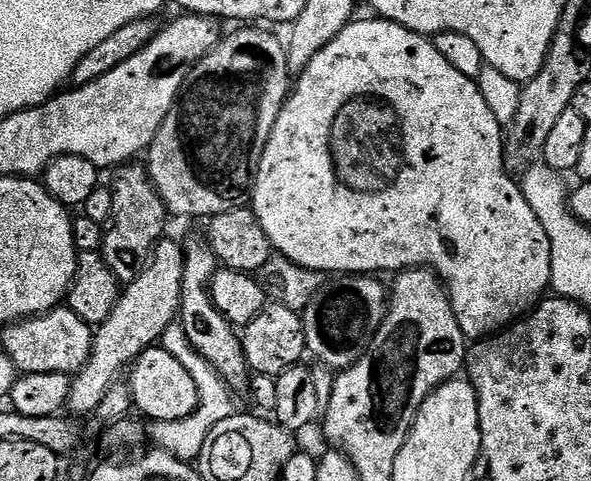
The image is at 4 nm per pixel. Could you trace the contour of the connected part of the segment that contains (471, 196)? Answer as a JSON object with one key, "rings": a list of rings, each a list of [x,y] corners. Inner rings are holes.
{"rings":[[[369,18],[349,23],[340,37],[324,45],[324,49],[320,49],[320,53],[316,53],[302,74],[297,76],[286,104],[276,117],[275,128],[260,161],[252,198],[253,213],[264,233],[268,233],[271,248],[304,269],[348,275],[369,275],[382,271],[401,273],[418,268],[435,272],[450,292],[450,303],[467,340],[485,339],[521,319],[537,307],[547,294],[552,273],[552,245],[548,241],[548,233],[544,233],[540,217],[532,213],[532,205],[528,205],[519,180],[508,170],[504,124],[496,121],[496,113],[488,109],[488,101],[484,101],[484,93],[480,93],[477,82],[466,79],[460,69],[448,65],[440,49],[436,49],[427,36],[393,23],[391,19]]]}

